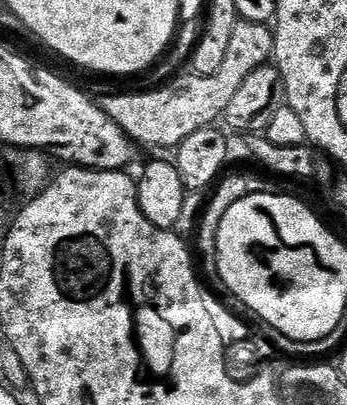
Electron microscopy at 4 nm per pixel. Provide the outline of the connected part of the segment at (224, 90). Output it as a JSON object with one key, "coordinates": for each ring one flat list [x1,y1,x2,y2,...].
{"coordinates":[[238,19,235,30,231,33,227,54,223,63,219,65,219,70,215,70,215,74,210,76,186,74,186,76,175,77,173,84,153,88,150,92,125,92,122,96,109,96,106,100,100,101,101,109,129,135,134,144,142,149,176,149,177,145,182,144,187,138,191,138,191,134,195,134,195,130,203,130,216,125,224,117,231,98,235,98,235,93,239,91,239,86,243,86,243,81,250,76,252,71,259,70,259,66,273,60,273,34,274,29,269,24]]}

